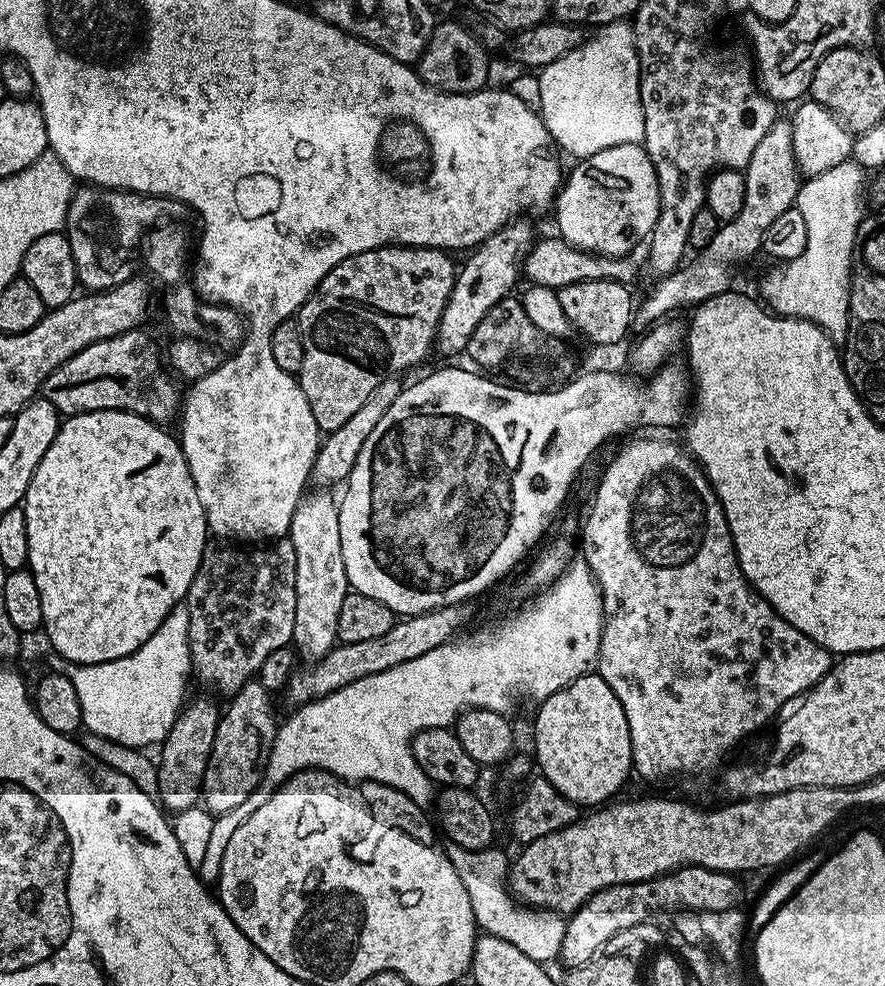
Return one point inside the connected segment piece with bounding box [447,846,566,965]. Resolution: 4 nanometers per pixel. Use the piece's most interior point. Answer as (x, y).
(486, 875)

